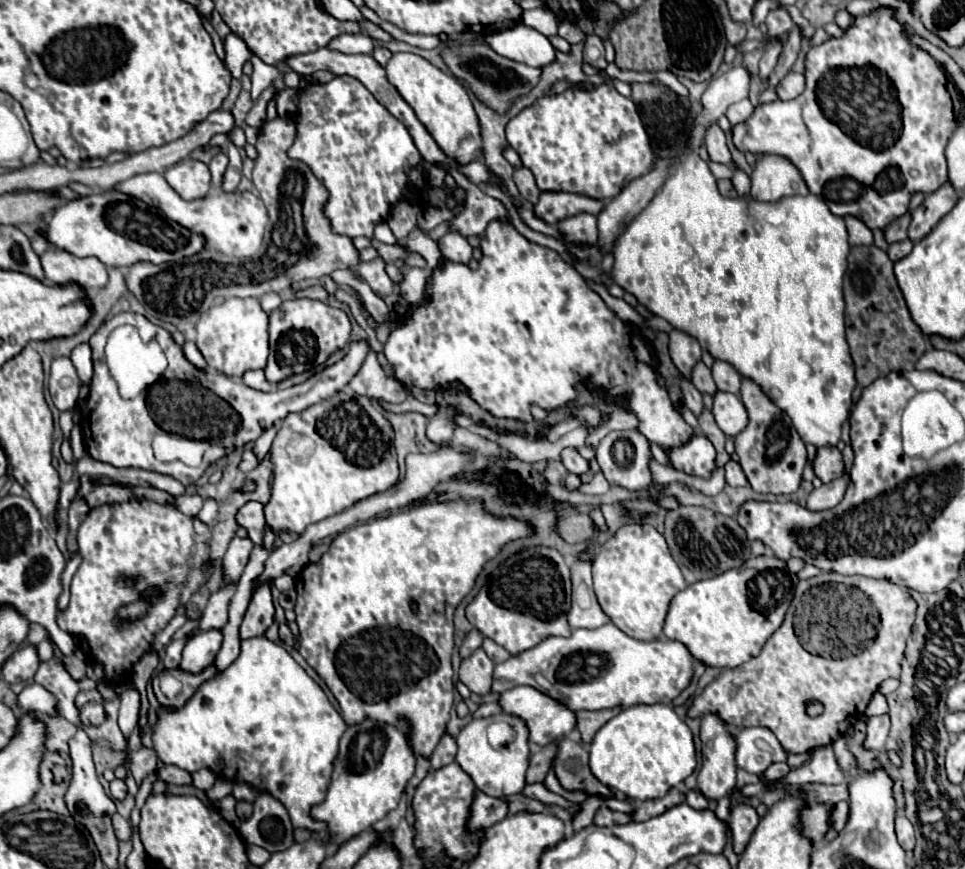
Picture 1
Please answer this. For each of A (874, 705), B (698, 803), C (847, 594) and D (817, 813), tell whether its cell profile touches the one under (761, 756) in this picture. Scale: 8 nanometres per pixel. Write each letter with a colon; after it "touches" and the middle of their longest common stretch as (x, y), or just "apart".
A: apart
B: apart
C: touches (770, 730)
D: apart

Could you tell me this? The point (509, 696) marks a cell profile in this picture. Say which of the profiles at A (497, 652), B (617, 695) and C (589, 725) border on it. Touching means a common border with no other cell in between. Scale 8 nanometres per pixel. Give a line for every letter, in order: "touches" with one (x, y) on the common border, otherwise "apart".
A: apart
B: touches (540, 692)
C: touches (576, 721)

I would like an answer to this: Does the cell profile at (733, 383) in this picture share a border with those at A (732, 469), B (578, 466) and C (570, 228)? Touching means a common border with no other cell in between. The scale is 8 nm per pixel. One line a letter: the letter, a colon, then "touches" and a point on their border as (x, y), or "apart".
A: apart
B: apart
C: apart

